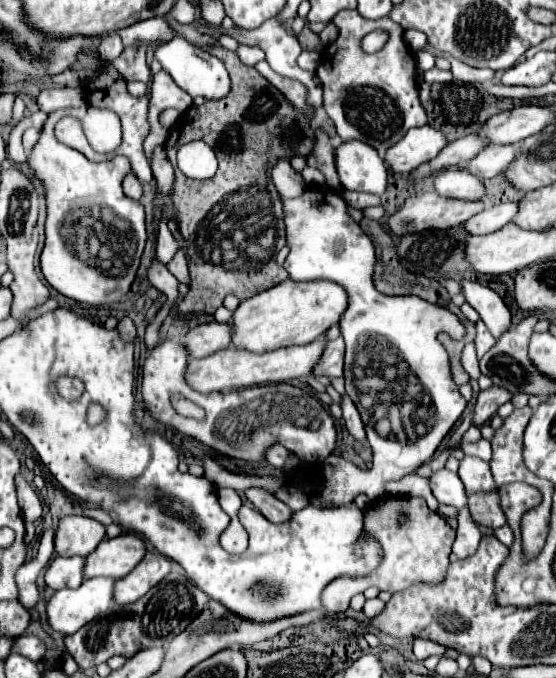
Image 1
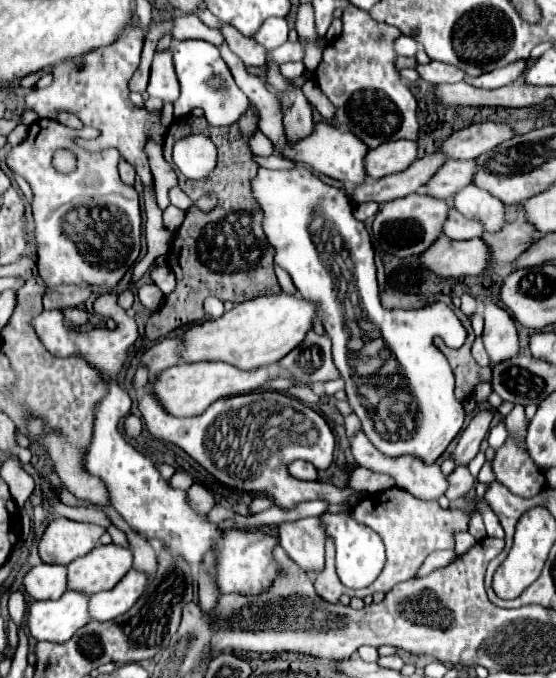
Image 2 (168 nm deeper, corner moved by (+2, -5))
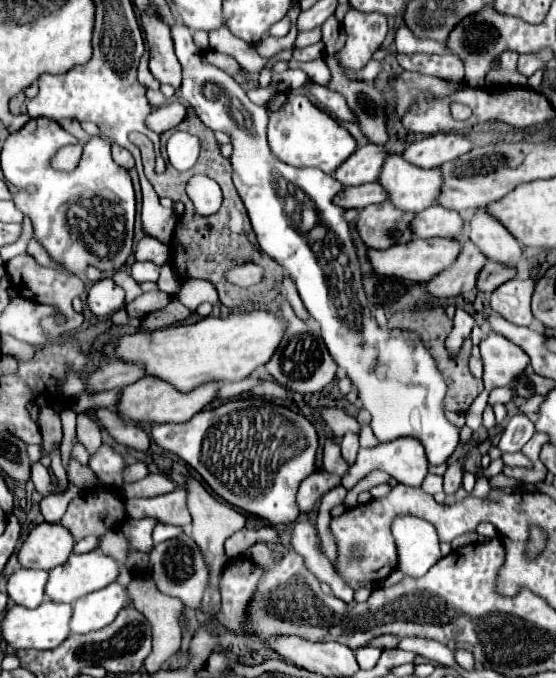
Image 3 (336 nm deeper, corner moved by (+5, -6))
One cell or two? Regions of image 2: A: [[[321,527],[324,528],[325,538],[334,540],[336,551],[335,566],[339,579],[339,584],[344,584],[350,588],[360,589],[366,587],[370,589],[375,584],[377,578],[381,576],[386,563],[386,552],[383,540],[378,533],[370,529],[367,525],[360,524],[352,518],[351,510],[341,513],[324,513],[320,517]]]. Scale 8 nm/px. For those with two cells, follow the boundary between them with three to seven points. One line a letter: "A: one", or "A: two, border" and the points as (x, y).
A: one

